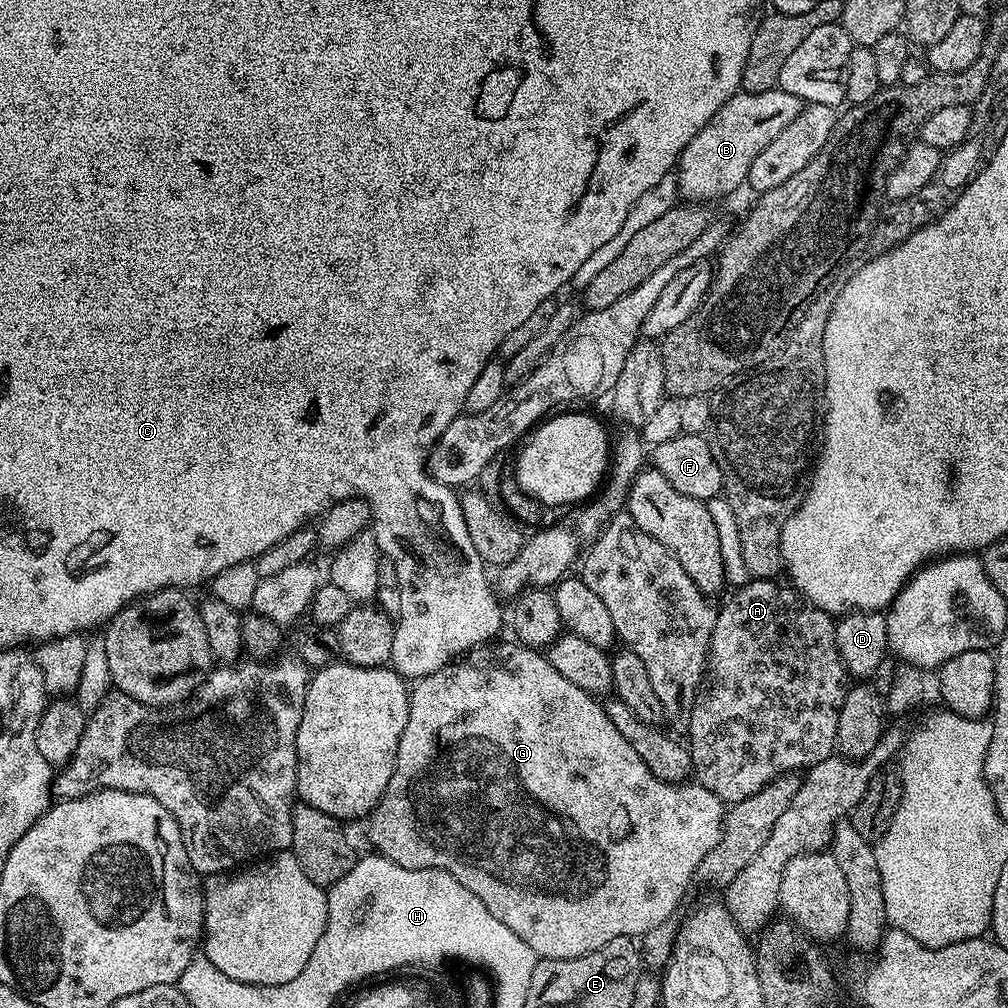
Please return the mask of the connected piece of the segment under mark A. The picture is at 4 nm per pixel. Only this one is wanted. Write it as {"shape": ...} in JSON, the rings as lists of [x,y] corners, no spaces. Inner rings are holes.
{"shape":[[[749,579],[747,584],[739,585],[733,592],[736,593],[724,605],[722,603],[719,605],[714,622],[714,634],[710,638],[710,646],[708,647],[706,672],[710,679],[707,681],[706,690],[701,691],[696,705],[692,708],[686,729],[686,735],[688,735],[686,743],[692,754],[692,771],[695,783],[710,790],[710,794],[714,794],[728,806],[742,802],[742,798],[750,798],[750,794],[758,794],[758,790],[762,790],[769,782],[780,776],[796,774],[801,770],[813,768],[815,764],[822,762],[827,756],[833,755],[838,748],[836,743],[838,714],[842,710],[846,691],[844,663],[838,654],[838,646],[836,645],[836,620],[829,613],[815,608],[799,592],[788,586],[783,588],[776,580]]]}

